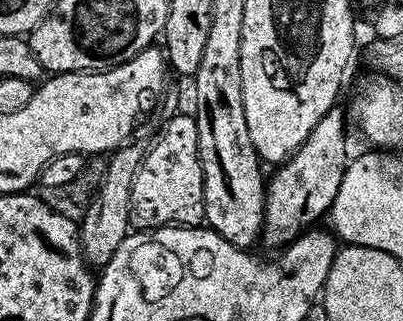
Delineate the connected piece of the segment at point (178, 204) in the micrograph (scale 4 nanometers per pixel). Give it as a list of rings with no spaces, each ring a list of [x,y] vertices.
[[[176,112],[174,117],[168,117],[162,122],[163,134],[155,141],[155,146],[149,148],[143,154],[143,161],[139,164],[137,175],[133,179],[133,187],[129,191],[129,223],[135,231],[146,231],[149,229],[163,229],[167,225],[185,225],[188,227],[199,227],[204,224],[203,215],[203,172],[201,171],[201,159],[199,158],[199,144],[197,143],[197,123],[190,112]]]

